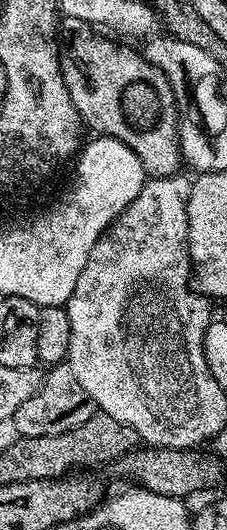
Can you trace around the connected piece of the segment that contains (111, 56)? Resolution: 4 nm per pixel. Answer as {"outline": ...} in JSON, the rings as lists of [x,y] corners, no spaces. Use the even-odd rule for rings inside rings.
{"outline":[[[80,22],[72,27],[73,37],[60,57],[61,73],[82,121],[88,127],[90,124],[94,133],[115,138],[135,150],[150,177],[174,175],[183,164],[177,128],[179,100],[165,71],[137,52],[120,52],[101,40],[92,40],[90,29]]]}

